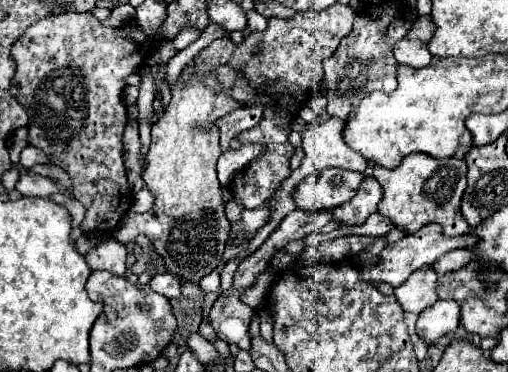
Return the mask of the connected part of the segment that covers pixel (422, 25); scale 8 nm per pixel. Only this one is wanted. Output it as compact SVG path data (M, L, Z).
M420 16L416 20L416 26L412 28L412 34L404 36L394 46L394 58L398 64L412 66L412 68L424 68L430 64L432 56L428 54L428 42L432 38L432 20L430 16Z

